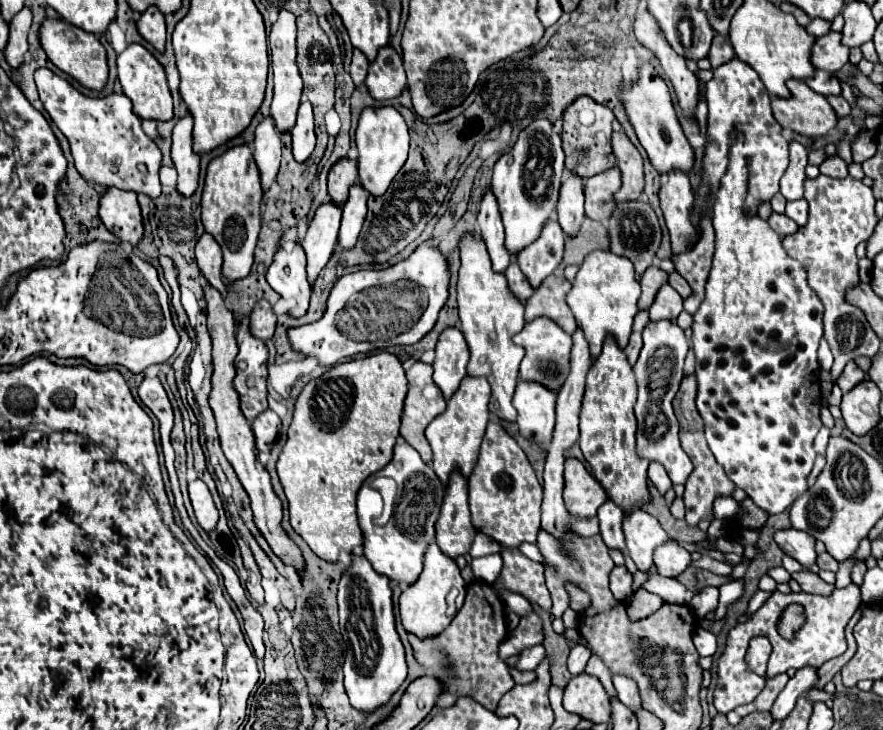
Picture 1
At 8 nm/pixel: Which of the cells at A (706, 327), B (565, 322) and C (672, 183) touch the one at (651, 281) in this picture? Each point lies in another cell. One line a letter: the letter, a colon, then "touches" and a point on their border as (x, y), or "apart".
A: apart
B: apart
C: apart

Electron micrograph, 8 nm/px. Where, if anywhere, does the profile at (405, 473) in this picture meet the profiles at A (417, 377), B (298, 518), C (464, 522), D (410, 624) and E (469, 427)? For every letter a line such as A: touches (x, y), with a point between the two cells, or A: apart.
A: touches (414, 449)
B: touches (363, 483)
C: touches (438, 515)
D: touches (422, 568)
E: touches (437, 476)

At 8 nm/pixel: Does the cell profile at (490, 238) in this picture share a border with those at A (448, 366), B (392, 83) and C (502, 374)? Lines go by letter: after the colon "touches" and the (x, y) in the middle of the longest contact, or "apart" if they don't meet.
A: apart
B: apart
C: touches (489, 257)

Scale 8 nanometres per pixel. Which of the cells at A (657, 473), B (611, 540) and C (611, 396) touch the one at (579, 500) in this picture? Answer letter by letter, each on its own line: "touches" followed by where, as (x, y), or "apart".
A: apart
B: touches (599, 507)
C: touches (599, 485)

